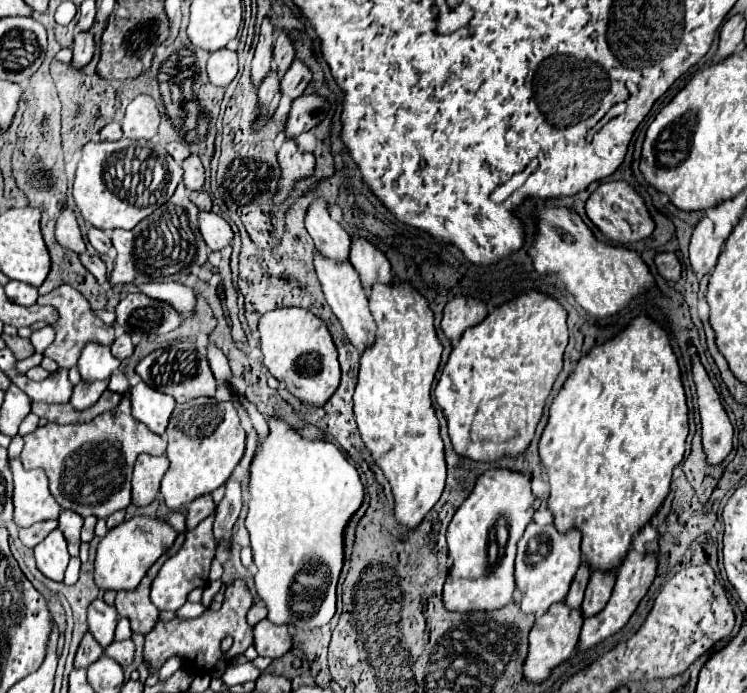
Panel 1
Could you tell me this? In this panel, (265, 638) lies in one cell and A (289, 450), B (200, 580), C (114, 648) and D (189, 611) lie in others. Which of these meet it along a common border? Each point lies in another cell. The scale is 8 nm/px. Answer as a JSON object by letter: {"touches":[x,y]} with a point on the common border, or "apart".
{"A":{"touches":[276,623]},"B":"apart","C":"apart","D":"apart"}

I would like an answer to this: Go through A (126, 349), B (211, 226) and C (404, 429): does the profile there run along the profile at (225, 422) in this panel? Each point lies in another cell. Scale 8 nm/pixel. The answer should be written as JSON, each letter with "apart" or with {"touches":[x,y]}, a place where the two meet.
{"A":"apart","B":"apart","C":"apart"}

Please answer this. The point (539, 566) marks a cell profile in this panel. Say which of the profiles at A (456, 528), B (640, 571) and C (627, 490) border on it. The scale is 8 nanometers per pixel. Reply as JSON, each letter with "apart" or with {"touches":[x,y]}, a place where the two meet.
{"A":{"touches":[518,540]},"B":"apart","C":{"touches":[580,536]}}

